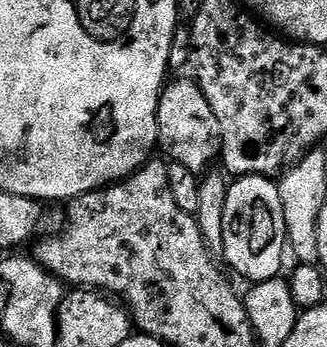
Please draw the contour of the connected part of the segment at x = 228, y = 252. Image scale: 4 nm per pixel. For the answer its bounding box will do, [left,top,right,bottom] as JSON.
[222,176,288,284]

